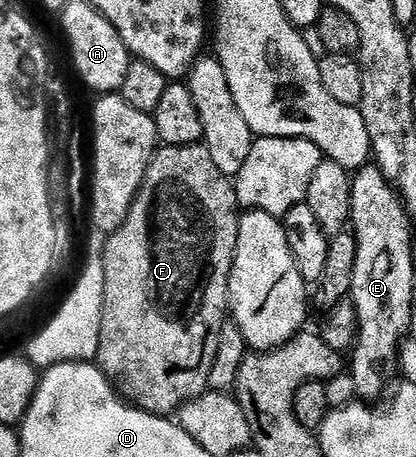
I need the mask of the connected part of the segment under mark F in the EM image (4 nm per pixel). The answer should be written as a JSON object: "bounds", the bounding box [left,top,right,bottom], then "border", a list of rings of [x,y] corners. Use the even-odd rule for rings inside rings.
{"bounds":[96,143,239,416],"border":[[[204,143],[200,144],[187,144],[185,146],[161,146],[158,147],[156,154],[153,156],[153,161],[149,163],[149,169],[147,170],[147,174],[145,175],[145,180],[142,182],[140,186],[140,190],[137,191],[136,198],[134,198],[131,206],[131,210],[128,212],[127,218],[124,220],[123,226],[119,228],[119,230],[110,233],[106,239],[107,242],[105,244],[104,250],[101,250],[101,257],[104,262],[104,308],[103,314],[101,315],[100,320],[100,334],[99,334],[99,350],[97,351],[96,364],[98,368],[105,373],[106,376],[109,377],[110,381],[114,384],[114,387],[117,389],[118,393],[128,402],[133,404],[134,407],[138,407],[143,409],[145,412],[155,413],[157,415],[169,416],[173,413],[176,413],[182,406],[184,406],[188,401],[193,400],[194,398],[202,395],[207,389],[209,385],[209,376],[211,372],[211,366],[214,365],[215,353],[218,350],[219,346],[219,336],[222,334],[222,328],[227,322],[229,316],[229,294],[230,288],[209,288],[209,300],[205,300],[205,308],[201,308],[201,304],[197,304],[197,300],[193,300],[193,296],[189,296],[189,294],[193,294],[193,286],[197,284],[197,278],[199,278],[199,240],[203,242],[203,200],[215,200],[217,204],[217,208],[215,208],[215,216],[227,216],[229,218],[229,212],[231,210],[239,210],[239,205],[237,202],[237,189],[235,187],[234,181],[230,179],[230,177],[224,176],[219,170],[219,166],[215,166],[215,162],[211,162],[211,154],[205,149]],[[185,308],[201,308],[201,320],[189,320],[189,312],[185,312]]]}

